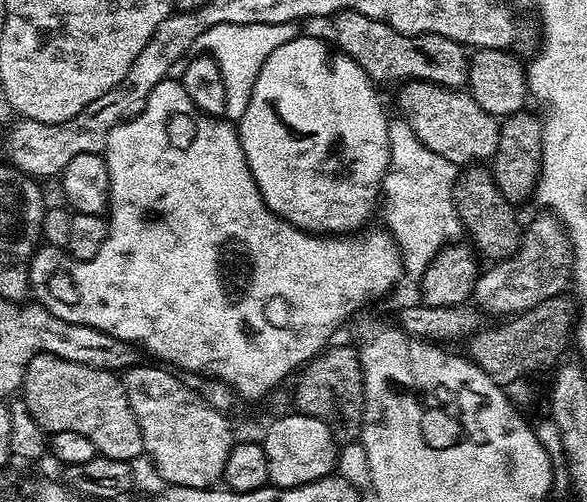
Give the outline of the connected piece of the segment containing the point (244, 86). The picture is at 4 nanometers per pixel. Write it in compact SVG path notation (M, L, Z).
M285 21L275 25L248 23L247 25L237 26L235 31L229 31L225 26L217 25L201 37L201 48L214 57L219 65L224 91L226 92L225 116L231 122L241 121L246 110L246 100L250 97L250 86L258 78L258 72L266 61L266 57L272 55L272 51L276 51L276 47L280 47L299 36L299 33L299 26L295 22Z

